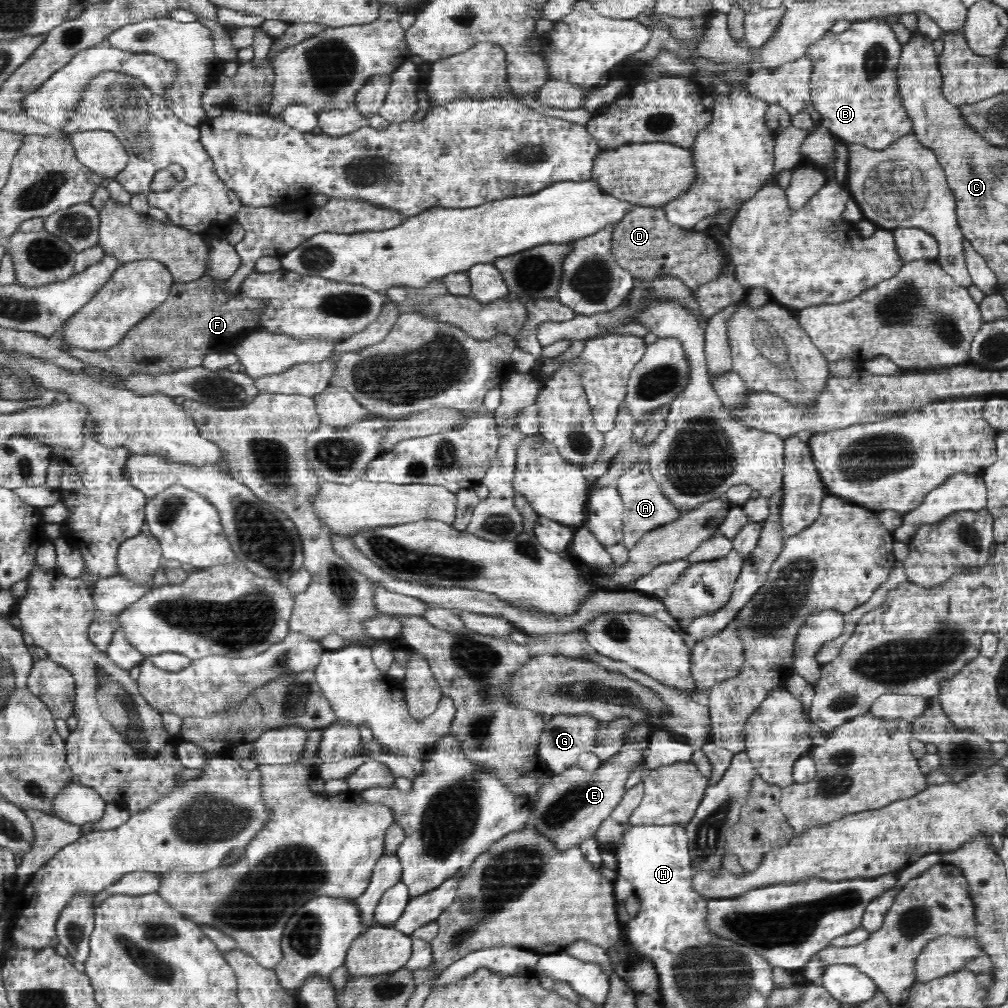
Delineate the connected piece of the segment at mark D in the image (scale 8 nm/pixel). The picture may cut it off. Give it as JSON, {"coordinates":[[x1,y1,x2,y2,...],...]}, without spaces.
{"coordinates":[[639,206,616,225,612,234,611,256,616,265,626,270,637,282,655,279,657,275,672,275,684,285,695,291,699,286,716,281,725,270,725,258,720,243,712,238,706,231,689,231,668,221,664,210,655,206]]}

